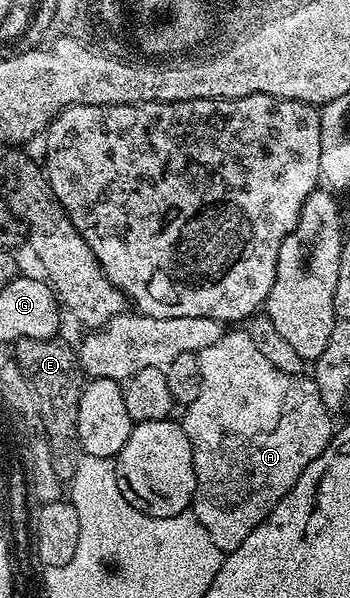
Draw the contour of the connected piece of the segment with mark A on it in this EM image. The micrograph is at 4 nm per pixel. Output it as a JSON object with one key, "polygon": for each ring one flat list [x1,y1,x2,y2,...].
{"polygon":[[246,331,225,332,218,343,210,343,198,356,202,388,198,391,198,399,186,406,182,416,194,455,196,476,190,511,198,523,206,527,206,535,210,535,214,547,227,555,242,547,242,539,270,515,290,487,298,483,298,475,326,451,334,432,333,414,326,403,322,403,322,395,318,395,318,387,311,376,280,371,254,347,254,339]]}

